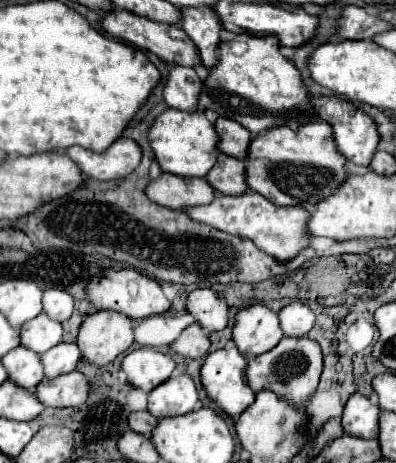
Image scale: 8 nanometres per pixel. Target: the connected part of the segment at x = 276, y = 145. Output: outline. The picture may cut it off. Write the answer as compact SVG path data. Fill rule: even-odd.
M324 120L310 122L310 124L302 126L298 132L294 132L286 126L272 128L266 134L260 134L252 140L250 152L246 158L250 190L262 194L264 198L270 198L270 202L274 202L278 206L306 206L306 208L314 208L320 200L328 198L348 178L346 162L348 160L338 152L336 142L332 138L332 126L328 126L328 122L324 122Z

